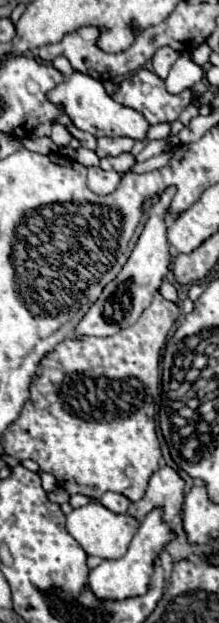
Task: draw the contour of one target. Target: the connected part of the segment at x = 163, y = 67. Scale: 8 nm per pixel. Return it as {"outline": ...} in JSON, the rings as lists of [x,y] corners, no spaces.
{"outline":[[[170,47],[158,49],[158,51],[154,53],[154,57],[152,57],[152,65],[154,65],[156,75],[162,77],[162,79],[166,79],[168,73],[170,73],[172,63],[174,63],[176,59],[178,59],[178,51],[174,51],[174,49],[170,49]]]}

